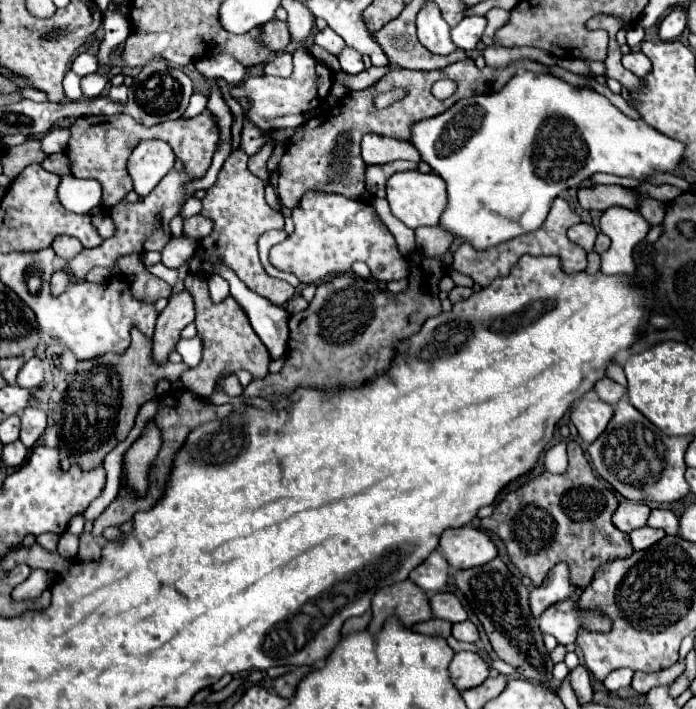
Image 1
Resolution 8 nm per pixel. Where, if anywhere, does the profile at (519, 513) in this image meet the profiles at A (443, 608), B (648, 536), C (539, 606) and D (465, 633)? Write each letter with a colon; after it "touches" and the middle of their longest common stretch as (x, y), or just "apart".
A: apart
B: touches (630, 541)
C: touches (569, 571)
D: apart

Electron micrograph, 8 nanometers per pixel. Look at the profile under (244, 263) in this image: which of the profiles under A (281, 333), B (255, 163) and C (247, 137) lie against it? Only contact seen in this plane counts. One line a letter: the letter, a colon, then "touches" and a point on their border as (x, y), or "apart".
A: touches (252, 289)
B: touches (254, 173)
C: touches (244, 152)

